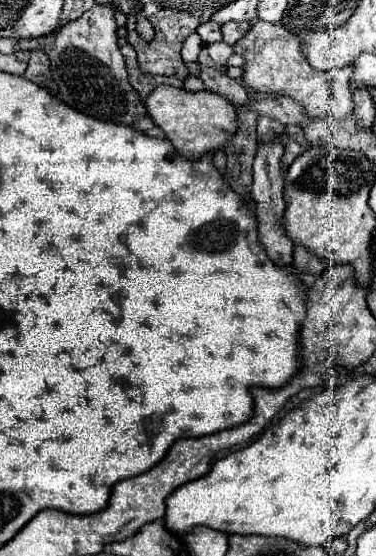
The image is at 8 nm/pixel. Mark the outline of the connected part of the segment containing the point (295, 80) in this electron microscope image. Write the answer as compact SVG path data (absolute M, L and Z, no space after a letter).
M256 19L250 23L248 33L234 45L234 51L240 53L246 63L244 63L244 81L248 87L252 87L254 91L260 93L280 93L280 95L288 95L296 101L300 101L304 105L304 109L308 109L308 113L312 113L312 119L336 119L340 121L342 117L350 115L354 111L354 103L352 103L352 85L350 79L354 75L354 65L346 65L342 69L336 71L314 71L304 55L304 41L300 37L296 37L294 33L290 33L288 29L284 29L282 25L276 23L268 23L262 19Z

